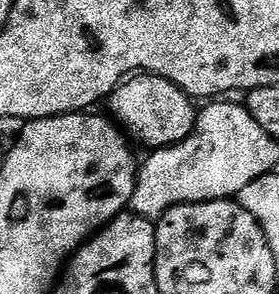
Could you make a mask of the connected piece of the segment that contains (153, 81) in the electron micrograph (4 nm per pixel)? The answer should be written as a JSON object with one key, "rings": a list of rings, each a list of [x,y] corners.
{"rings":[[[133,74],[127,77],[124,83],[119,84],[112,92],[111,104],[111,119],[115,120],[137,145],[145,144],[145,149],[148,150],[169,148],[171,144],[182,142],[196,126],[197,105],[192,105],[195,103],[177,84],[172,84],[161,76]]]}

